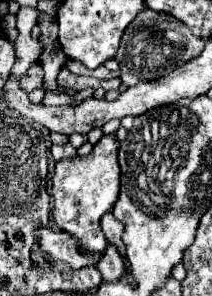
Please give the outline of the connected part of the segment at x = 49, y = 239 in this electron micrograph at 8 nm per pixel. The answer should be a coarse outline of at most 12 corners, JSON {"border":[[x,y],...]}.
{"border":[[39,227],[41,251],[73,269],[95,265],[101,253],[81,253],[65,231]]}

